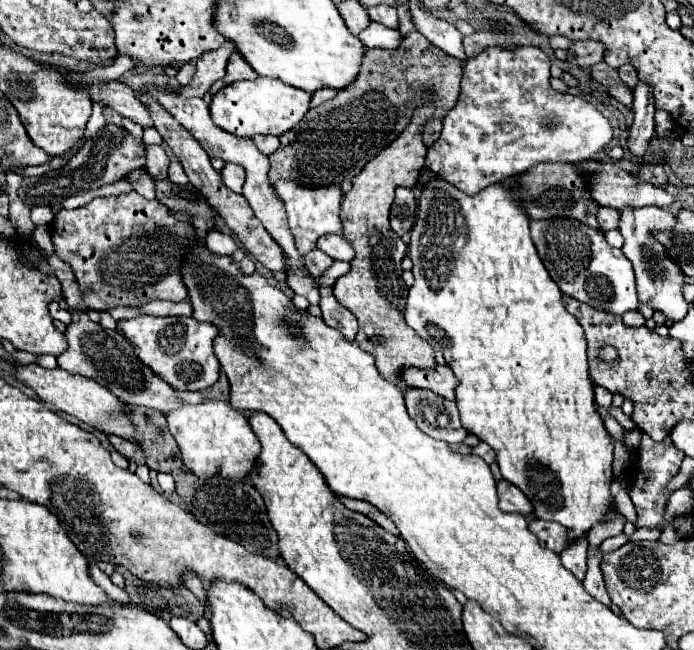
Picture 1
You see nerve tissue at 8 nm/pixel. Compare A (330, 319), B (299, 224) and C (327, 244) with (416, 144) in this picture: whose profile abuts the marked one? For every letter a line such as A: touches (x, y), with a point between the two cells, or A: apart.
A: touches (347, 310)
B: touches (339, 213)
C: touches (350, 245)

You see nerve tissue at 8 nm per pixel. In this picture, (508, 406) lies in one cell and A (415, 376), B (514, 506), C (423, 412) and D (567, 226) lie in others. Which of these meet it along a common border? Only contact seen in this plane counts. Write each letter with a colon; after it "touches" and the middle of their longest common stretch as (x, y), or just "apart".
A: touches (455, 378)
B: touches (521, 492)
C: touches (460, 418)
D: touches (542, 260)

